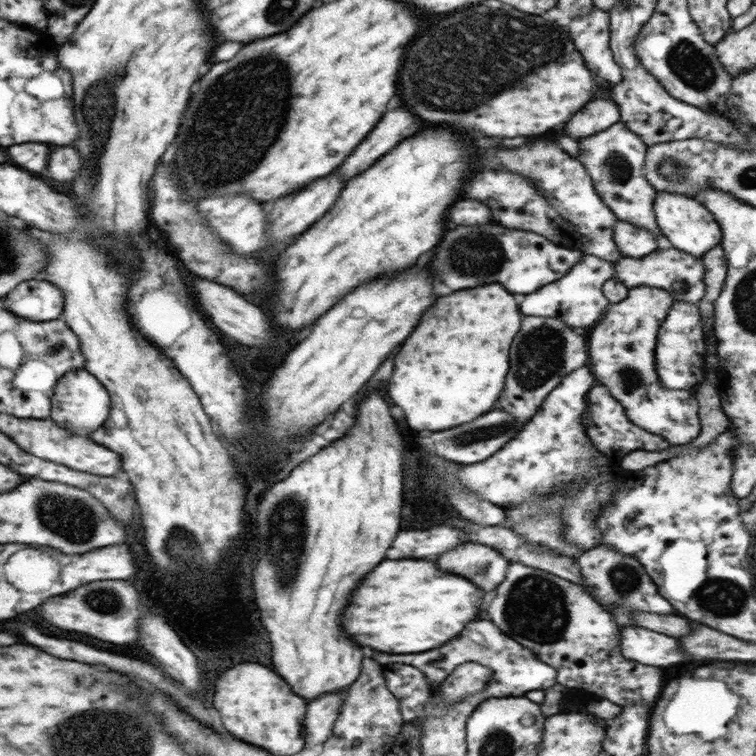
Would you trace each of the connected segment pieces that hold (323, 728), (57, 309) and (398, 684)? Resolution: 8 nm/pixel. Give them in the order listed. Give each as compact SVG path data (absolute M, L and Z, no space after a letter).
M346 688L334 691L334 693L323 694L308 702L304 718L308 748L324 744L330 738L344 698L346 698Z
M41 278L21 282L17 288L14 294L2 297L2 301L14 314L35 323L62 317L64 293L56 285Z
M386 664L382 668L388 690L398 699L404 722L420 719L430 700L430 680L426 680L418 668L408 664Z

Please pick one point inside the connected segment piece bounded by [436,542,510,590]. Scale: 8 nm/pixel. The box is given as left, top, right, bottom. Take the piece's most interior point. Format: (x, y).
(480, 563)

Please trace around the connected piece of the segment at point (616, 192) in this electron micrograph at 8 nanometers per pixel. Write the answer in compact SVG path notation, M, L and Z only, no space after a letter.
M622 122L610 126L600 134L576 139L576 141L580 144L578 160L582 164L586 164L586 170L593 181L594 190L608 205L608 208L616 214L618 220L648 229L650 232L654 232L660 240L662 232L656 224L653 210L657 190L648 183L643 174L648 148L646 144L637 134L628 130Z

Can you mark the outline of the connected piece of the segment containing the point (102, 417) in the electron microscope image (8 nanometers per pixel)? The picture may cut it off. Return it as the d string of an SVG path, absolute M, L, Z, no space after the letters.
M85 368L70 370L58 380L55 386L50 406L50 419L72 433L83 437L103 426L103 422L110 416L110 394L108 389Z

